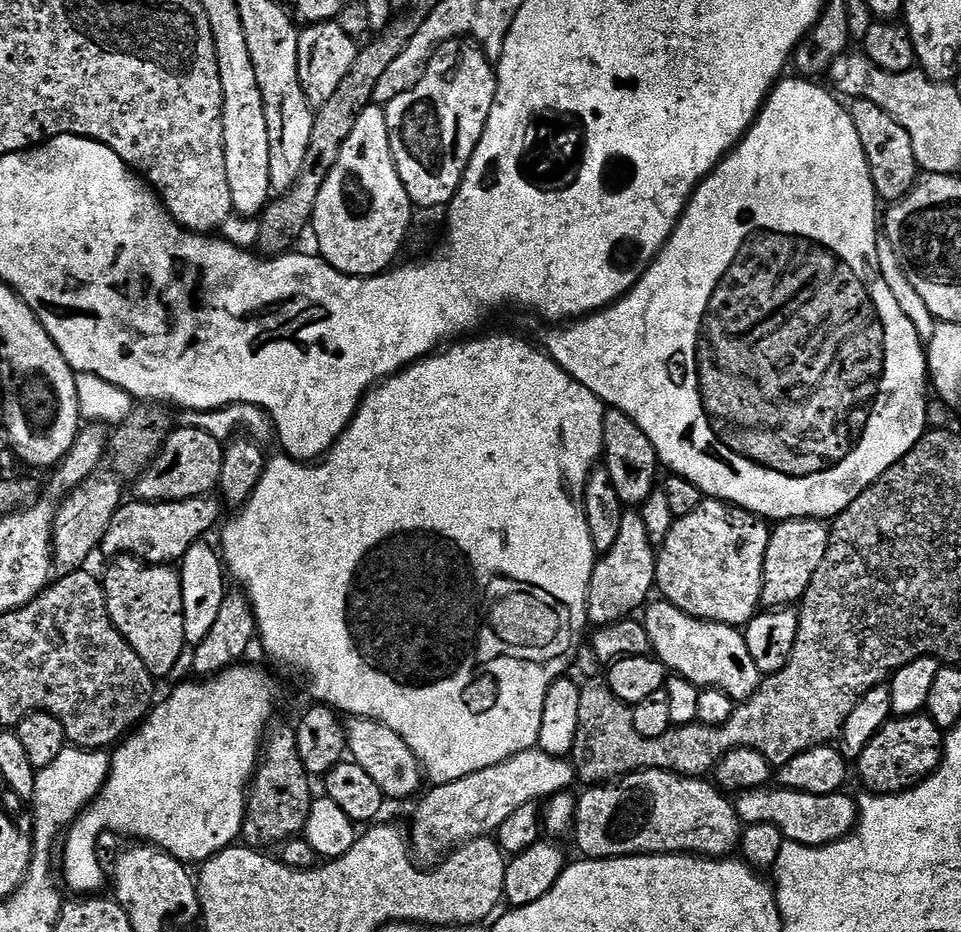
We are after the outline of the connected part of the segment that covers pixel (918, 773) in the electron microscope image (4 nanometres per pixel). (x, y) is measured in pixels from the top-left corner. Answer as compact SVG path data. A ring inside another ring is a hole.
M926 714L899 716L889 719L887 724L870 738L866 750L854 768L860 771L860 780L869 793L878 796L896 796L900 792L921 784L929 774L935 772L944 756L945 733Z

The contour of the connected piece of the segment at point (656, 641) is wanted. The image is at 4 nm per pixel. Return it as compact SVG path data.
M652 602L647 605L642 623L652 643L655 659L665 669L671 670L677 677L685 678L700 690L709 686L717 688L733 702L743 702L756 693L762 674L758 666L754 666L754 658L750 658L750 650L740 628L693 620L691 616L677 612L671 604L659 603Z

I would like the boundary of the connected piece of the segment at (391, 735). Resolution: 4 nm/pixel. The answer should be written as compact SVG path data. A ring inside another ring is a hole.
M352 718L347 721L346 735L348 738L347 755L355 764L362 766L374 782L378 782L378 790L389 801L404 800L412 796L420 788L422 781L422 769L416 755L406 746L406 742L394 730L390 730L377 720L365 720L363 718Z

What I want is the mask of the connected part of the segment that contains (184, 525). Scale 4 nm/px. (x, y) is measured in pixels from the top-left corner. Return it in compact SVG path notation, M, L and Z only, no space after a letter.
M216 498L135 503L125 503L119 508L114 514L114 522L110 522L110 530L106 530L102 552L108 558L134 556L145 564L172 566L184 559L190 546L201 543L216 523L221 523L222 504Z

